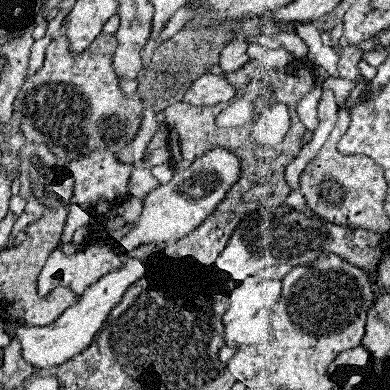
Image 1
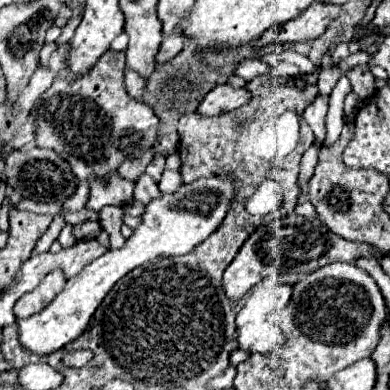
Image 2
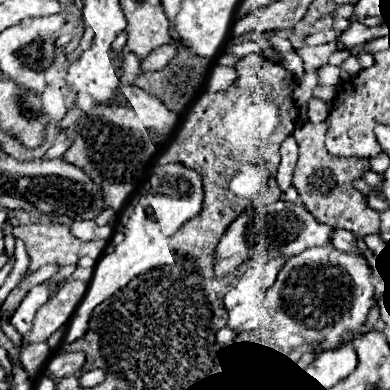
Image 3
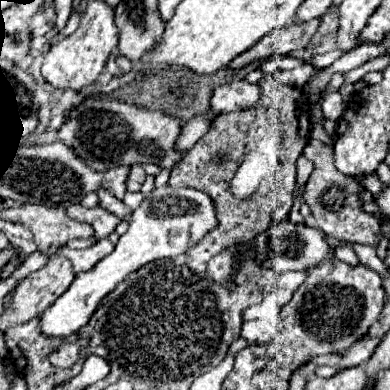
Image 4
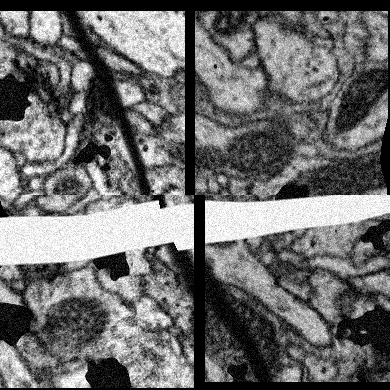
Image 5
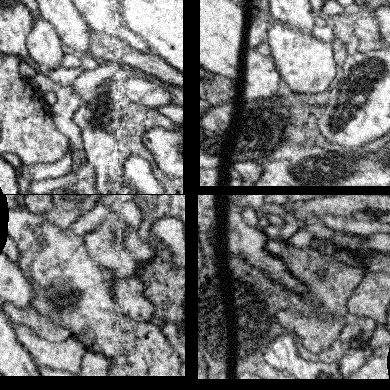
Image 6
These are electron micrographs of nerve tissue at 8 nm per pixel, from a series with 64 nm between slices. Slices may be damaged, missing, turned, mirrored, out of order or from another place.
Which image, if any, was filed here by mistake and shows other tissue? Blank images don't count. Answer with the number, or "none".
none

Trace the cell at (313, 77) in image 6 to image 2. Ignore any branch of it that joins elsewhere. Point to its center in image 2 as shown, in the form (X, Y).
(102, 22)

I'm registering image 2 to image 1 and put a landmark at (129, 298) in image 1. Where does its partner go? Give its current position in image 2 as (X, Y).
(119, 289)

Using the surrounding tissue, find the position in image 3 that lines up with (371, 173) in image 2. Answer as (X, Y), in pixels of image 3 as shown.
(357, 157)

